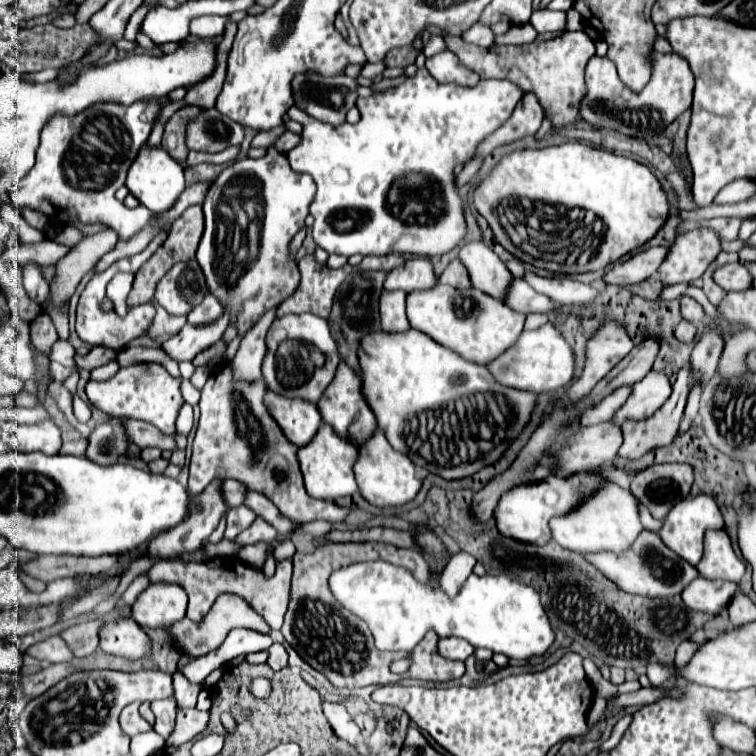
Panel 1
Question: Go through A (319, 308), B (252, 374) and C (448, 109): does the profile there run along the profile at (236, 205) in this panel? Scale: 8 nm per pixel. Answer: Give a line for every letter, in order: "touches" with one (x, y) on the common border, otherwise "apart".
A: touches (295, 290)
B: touches (259, 320)
C: touches (305, 173)

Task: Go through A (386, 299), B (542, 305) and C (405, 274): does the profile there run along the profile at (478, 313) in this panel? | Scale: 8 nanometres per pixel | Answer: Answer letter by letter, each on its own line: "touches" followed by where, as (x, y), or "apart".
A: touches (405, 311)
B: touches (514, 309)
C: touches (422, 288)

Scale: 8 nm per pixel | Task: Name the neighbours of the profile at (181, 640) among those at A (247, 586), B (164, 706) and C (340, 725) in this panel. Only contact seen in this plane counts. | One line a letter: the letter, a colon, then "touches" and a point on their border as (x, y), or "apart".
A: touches (243, 599)
B: apart
C: apart

